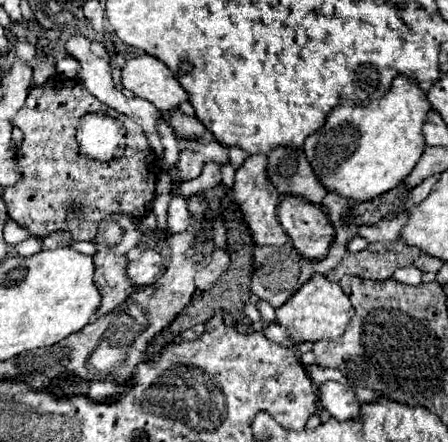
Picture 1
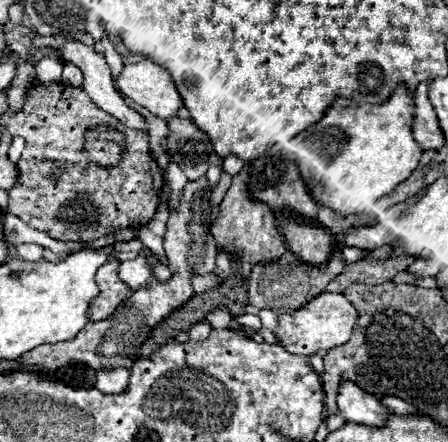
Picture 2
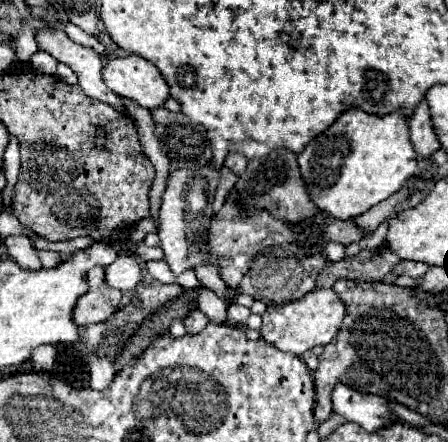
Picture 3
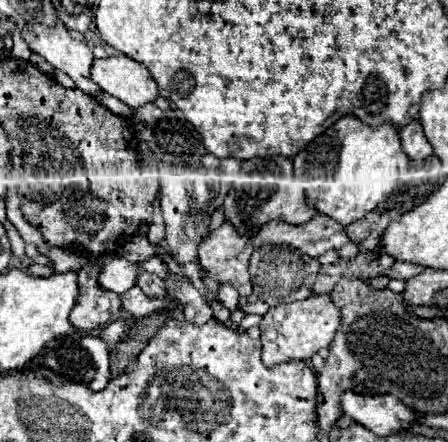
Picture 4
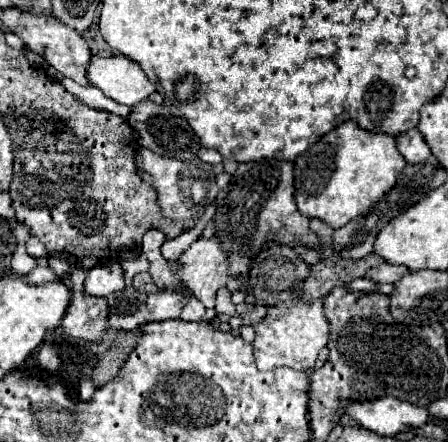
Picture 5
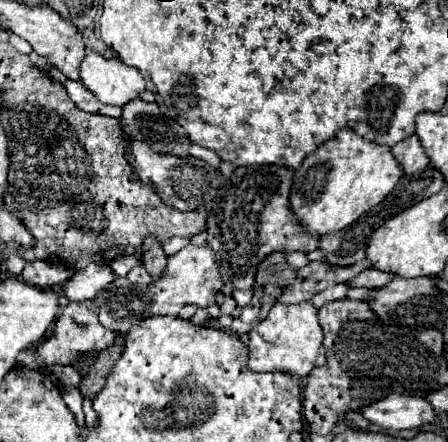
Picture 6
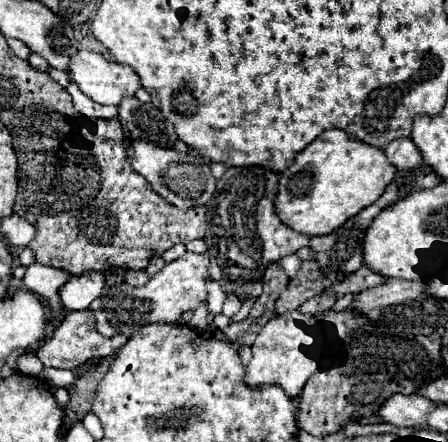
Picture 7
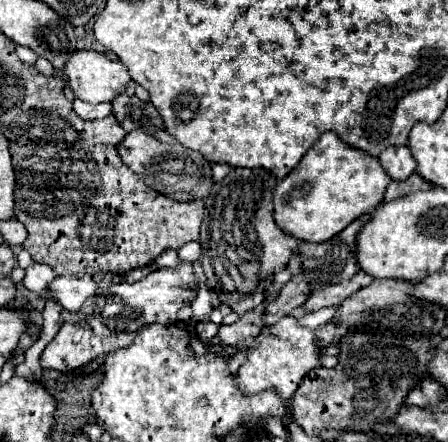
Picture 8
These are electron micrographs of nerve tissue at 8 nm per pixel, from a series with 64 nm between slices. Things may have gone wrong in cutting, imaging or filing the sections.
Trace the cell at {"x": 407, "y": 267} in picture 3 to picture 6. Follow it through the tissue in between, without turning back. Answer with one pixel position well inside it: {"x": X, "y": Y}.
{"x": 372, "y": 277}

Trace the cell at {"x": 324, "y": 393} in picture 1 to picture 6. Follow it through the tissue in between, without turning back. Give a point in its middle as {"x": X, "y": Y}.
{"x": 397, "y": 412}

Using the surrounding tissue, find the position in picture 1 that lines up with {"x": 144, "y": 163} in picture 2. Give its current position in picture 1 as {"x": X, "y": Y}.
{"x": 139, "y": 151}

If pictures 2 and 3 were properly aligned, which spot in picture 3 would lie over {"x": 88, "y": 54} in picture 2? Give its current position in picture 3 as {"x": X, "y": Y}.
{"x": 82, "y": 49}

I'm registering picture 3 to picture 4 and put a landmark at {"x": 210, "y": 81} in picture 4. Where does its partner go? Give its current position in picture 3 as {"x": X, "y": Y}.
{"x": 214, "y": 81}

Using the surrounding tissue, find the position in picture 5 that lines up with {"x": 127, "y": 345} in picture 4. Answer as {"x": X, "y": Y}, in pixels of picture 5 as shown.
{"x": 123, "y": 345}

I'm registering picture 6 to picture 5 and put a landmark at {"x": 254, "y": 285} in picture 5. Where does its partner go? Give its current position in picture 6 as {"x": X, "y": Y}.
{"x": 252, "y": 282}

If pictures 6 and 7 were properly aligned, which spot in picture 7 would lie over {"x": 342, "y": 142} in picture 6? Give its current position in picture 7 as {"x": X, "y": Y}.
{"x": 336, "y": 138}

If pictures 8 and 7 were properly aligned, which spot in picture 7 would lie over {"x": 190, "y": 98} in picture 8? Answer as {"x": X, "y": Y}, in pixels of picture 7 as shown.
{"x": 188, "y": 100}

